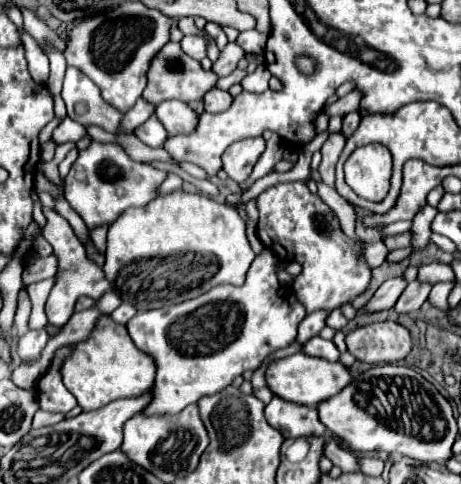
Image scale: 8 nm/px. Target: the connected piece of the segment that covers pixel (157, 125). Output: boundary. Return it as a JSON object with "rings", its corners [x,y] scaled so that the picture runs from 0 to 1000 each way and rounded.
{"rings":[[[328,238],[289,275],[293,275],[293,283],[302,283],[323,304],[354,304],[358,291],[362,291],[362,283],[367,283],[367,275],[358,271],[358,262],[349,258],[349,250],[336,238]]]}

